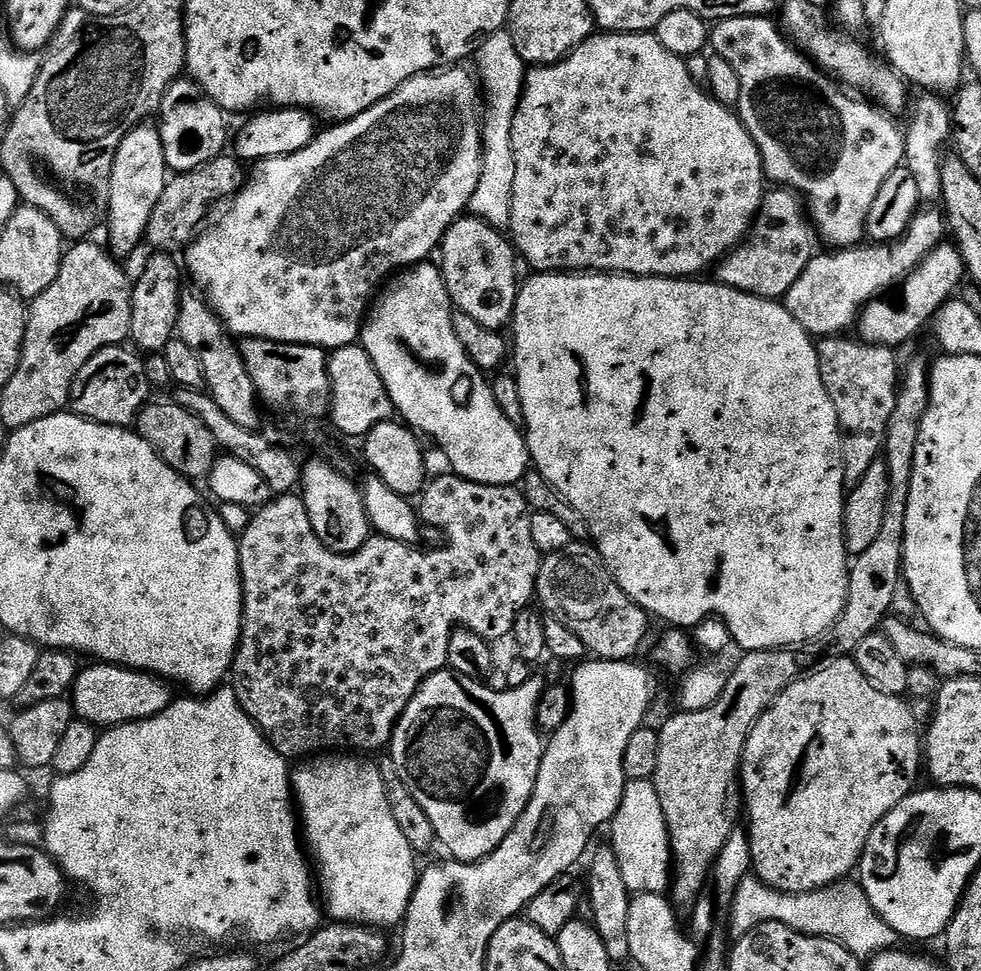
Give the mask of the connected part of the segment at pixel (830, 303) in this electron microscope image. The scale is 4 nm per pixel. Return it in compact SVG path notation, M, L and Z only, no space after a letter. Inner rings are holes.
M917 211L912 225L899 241L889 246L884 242L868 242L863 246L833 251L833 256L817 254L802 270L802 278L790 286L782 301L788 313L813 338L840 336L857 323L867 304L895 289L919 266L939 244L946 240L945 213Z

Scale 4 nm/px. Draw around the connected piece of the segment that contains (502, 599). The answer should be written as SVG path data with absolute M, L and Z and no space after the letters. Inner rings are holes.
M447 475L440 476L437 480L429 479L418 500L421 521L427 527L429 524L430 527L437 528L448 539L445 548L436 548L433 552L423 552L423 547L394 542L379 534L369 535L368 541L356 552L332 552L321 542L318 534L314 534L314 526L310 526L310 514L306 514L304 498L300 494L280 494L269 499L253 515L257 516L245 526L244 533L239 533L240 585L244 591L244 613L240 644L232 659L230 687L236 691L242 710L259 726L279 756L308 758L329 750L355 750L360 754L372 754L368 752L376 752L379 748L387 749L391 745L397 721L422 682L430 678L430 674L443 672L448 668L448 647L453 631L471 630L489 642L500 640L503 636L504 639L511 637L518 614L531 605L528 603L533 603L542 554L538 546L534 546L534 538L530 538L530 509L523 491L516 486L479 484L463 480L461 476Z

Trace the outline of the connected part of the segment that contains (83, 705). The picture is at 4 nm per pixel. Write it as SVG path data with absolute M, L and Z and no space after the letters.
M96 662L91 666L93 668L81 667L72 683L70 703L73 713L79 719L95 724L97 729L107 730L117 724L133 724L146 718L154 718L172 705L173 689L148 672L138 672L135 668L119 668L117 664L103 662Z

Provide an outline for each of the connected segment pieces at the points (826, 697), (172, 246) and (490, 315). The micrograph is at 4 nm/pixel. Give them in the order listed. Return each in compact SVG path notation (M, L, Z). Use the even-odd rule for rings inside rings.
M844 654L832 659L836 660L813 667L807 674L801 675L781 690L778 699L762 713L756 725L752 727L752 733L744 744L744 758L740 761L738 779L742 789L742 808L746 813L746 820L748 816L746 831L752 851L754 875L762 883L782 892L818 891L820 888L830 887L843 881L849 875L847 872L851 868L853 871L859 865L860 856L864 852L874 826L878 826L878 822L882 822L882 818L886 818L886 814L890 814L890 810L894 810L898 802L905 800L914 791L917 787L916 775L922 772L922 728L916 722L909 705L899 696L882 694L882 690L870 686L866 674L862 674L855 659Z
M225 154L214 158L210 162L206 162L206 166L198 166L198 170L190 170L189 172L181 172L173 175L169 179L166 190L162 190L162 198L158 198L158 202L154 206L154 212L150 214L148 222L148 231L146 233L147 247L152 247L160 254L176 254L176 251L187 249L188 246L196 239L201 231L204 219L208 216L208 211L215 206L219 200L227 201L240 191L246 180L246 168L241 161L237 160L235 155Z
M465 214L456 220L446 230L444 235L444 242L438 249L438 267L444 274L444 281L446 282L446 290L448 291L448 297L452 299L452 307L457 312L465 312L470 314L470 318L474 318L477 322L482 322L482 326L487 328L495 328L497 330L504 330L512 323L512 315L514 314L514 306L516 305L516 294L518 291L518 279L516 280L516 260L518 264L518 253L509 237L505 235L499 228L495 228L492 224L488 224L487 221L480 219L477 216L471 214Z

